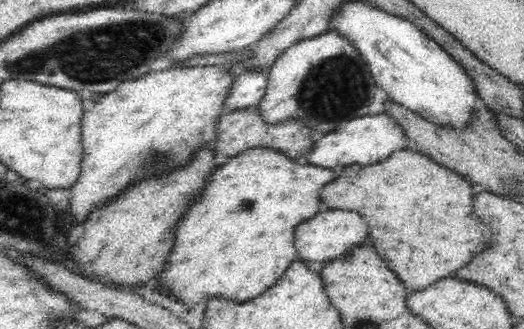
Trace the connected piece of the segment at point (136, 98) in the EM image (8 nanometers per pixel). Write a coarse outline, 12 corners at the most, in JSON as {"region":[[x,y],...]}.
{"region":[[153,70],[82,114],[70,216],[213,143],[235,78]]}

